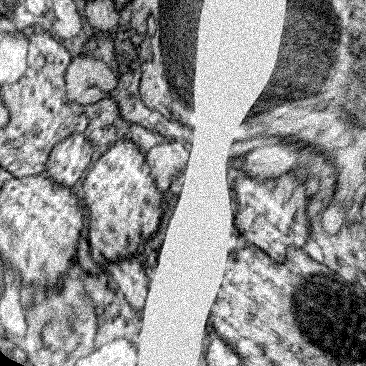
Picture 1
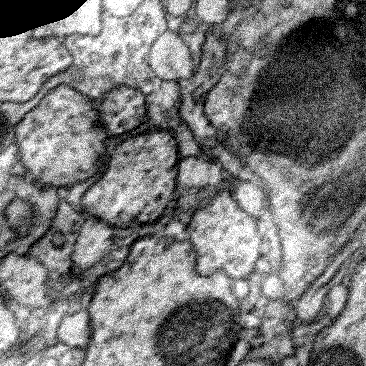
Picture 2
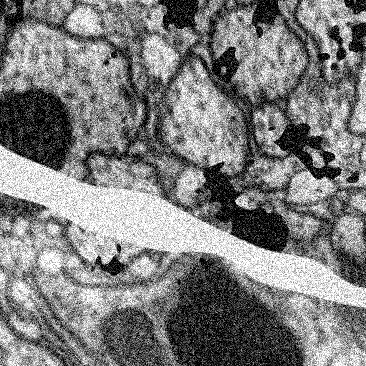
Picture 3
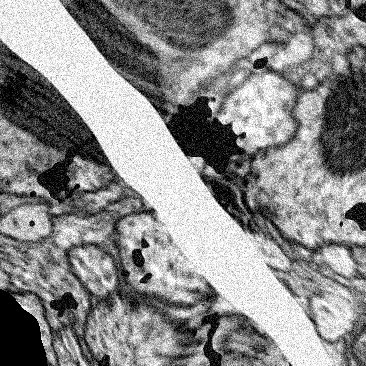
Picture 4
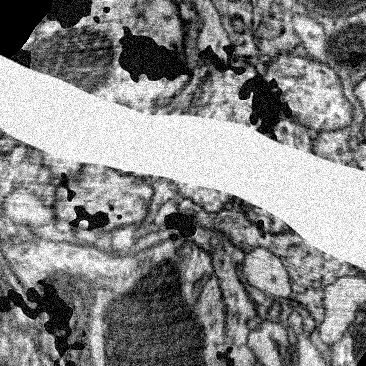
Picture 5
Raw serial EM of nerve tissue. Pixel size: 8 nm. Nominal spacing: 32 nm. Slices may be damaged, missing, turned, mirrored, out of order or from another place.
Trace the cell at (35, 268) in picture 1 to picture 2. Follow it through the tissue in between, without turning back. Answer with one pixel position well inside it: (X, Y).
(60, 139)

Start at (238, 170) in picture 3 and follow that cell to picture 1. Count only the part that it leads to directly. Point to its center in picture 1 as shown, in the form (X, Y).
(126, 203)

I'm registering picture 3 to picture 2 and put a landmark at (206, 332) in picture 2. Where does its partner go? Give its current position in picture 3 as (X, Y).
(32, 143)

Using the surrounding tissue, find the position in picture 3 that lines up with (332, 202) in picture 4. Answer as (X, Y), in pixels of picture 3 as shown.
(57, 71)

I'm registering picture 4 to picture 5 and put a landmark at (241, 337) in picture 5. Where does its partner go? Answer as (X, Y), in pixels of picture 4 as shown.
(3, 168)

